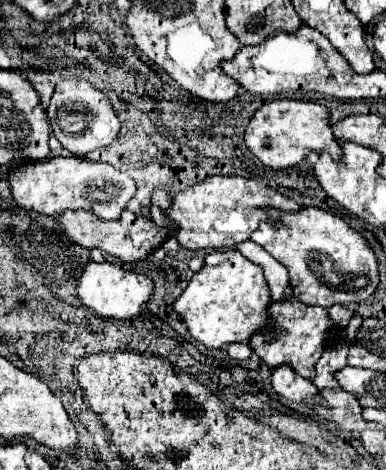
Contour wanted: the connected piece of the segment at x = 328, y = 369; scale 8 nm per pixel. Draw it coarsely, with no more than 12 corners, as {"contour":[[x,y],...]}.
{"contour":[[348,346],[326,348],[312,384],[336,388],[334,372],[346,366]]}

